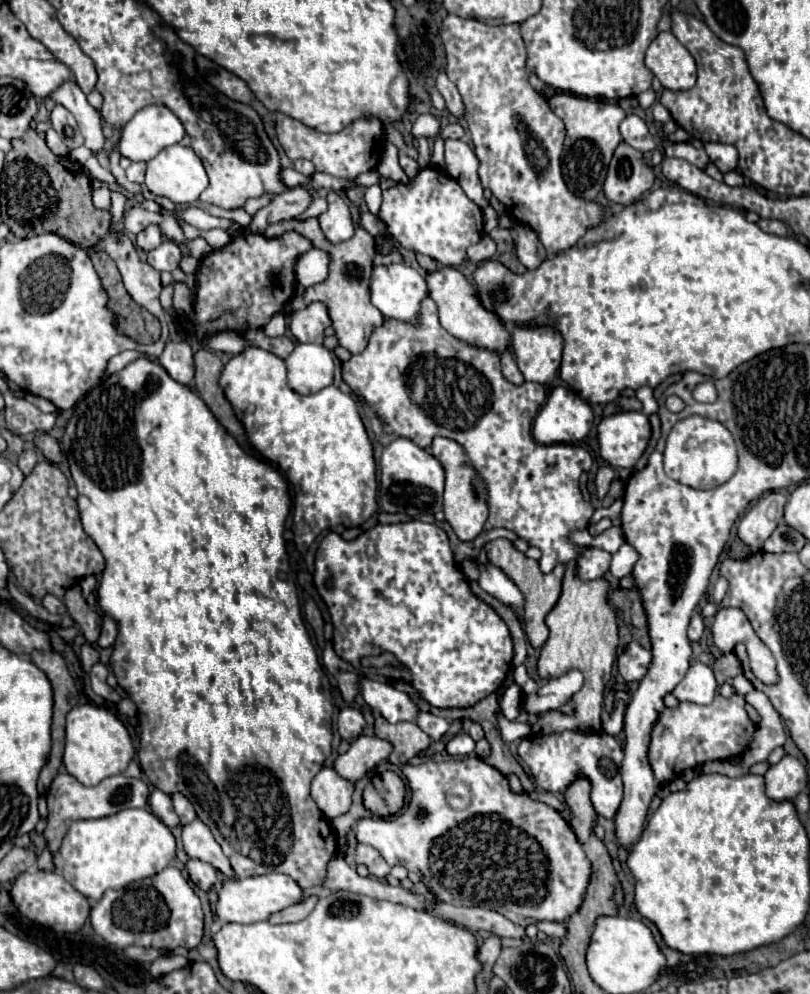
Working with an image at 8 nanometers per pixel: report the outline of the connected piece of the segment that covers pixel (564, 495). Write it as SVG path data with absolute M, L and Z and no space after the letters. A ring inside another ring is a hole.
M384 318L384 322L372 330L368 346L362 352L352 354L350 360L342 362L342 380L358 398L362 398L366 420L374 436L384 446L394 442L398 436L404 436L420 448L430 446L434 436L456 440L464 446L472 466L484 478L488 488L490 516L484 530L502 526L516 532L530 546L540 548L542 558L538 564L542 572L550 572L558 562L566 564L576 560L582 580L602 578L610 568L610 554L596 548L580 548L568 542L568 534L572 530L586 528L594 512L592 504L584 502L578 488L580 474L592 466L592 456L578 444L536 444L532 438L532 422L546 398L544 386L534 382L524 382L520 386L510 384L502 376L498 354L478 350L446 334L448 332L438 320L418 320L418 324L406 324Z

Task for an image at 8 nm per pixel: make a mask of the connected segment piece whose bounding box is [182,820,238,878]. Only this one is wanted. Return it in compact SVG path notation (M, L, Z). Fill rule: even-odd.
M194 820L192 824L186 824L182 828L182 844L190 858L198 858L202 862L212 864L226 878L238 878L230 866L230 860L224 856L222 848L214 840L210 828L206 824L202 824L202 820Z

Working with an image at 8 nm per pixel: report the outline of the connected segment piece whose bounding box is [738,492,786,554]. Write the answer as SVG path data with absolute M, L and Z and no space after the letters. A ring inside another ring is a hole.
M778 492L760 498L740 520L738 538L750 548L750 552L760 552L764 540L774 532L778 520L782 518L786 498Z

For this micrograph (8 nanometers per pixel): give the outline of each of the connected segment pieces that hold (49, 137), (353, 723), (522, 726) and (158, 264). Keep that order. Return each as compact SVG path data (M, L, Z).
M52 128L46 130L46 146L48 146L56 156L68 156L68 148L64 146L64 142L58 138L58 134L56 134Z
M346 706L346 708L342 708L340 714L338 714L338 732L340 732L340 736L342 736L344 740L348 740L348 742L356 740L356 738L362 734L364 724L366 724L366 720L364 720L362 712L356 710L356 708Z
M506 720L504 724L498 724L500 733L504 744L510 744L514 740L520 740L520 738L526 738L532 734L532 726L526 724L526 722L510 722Z
M166 240L152 252L148 252L148 264L158 272L172 272L178 268L178 262L182 258L180 246L172 240Z

